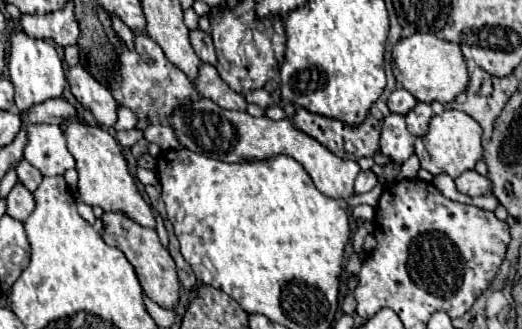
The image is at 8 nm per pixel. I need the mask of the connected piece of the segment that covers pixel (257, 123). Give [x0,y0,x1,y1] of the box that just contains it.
[169,100,359,198]

